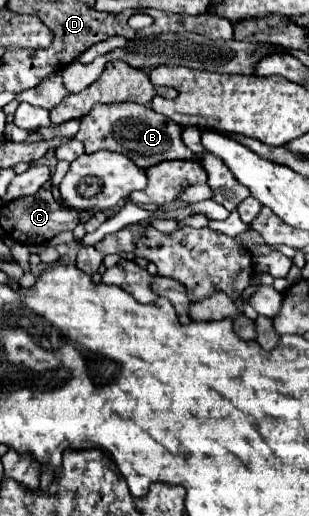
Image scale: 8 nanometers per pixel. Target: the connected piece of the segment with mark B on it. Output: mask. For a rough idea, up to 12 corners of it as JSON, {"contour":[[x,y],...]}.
{"contour":[[98,104],[76,140],[140,168],[190,160],[182,128],[150,106]]}

